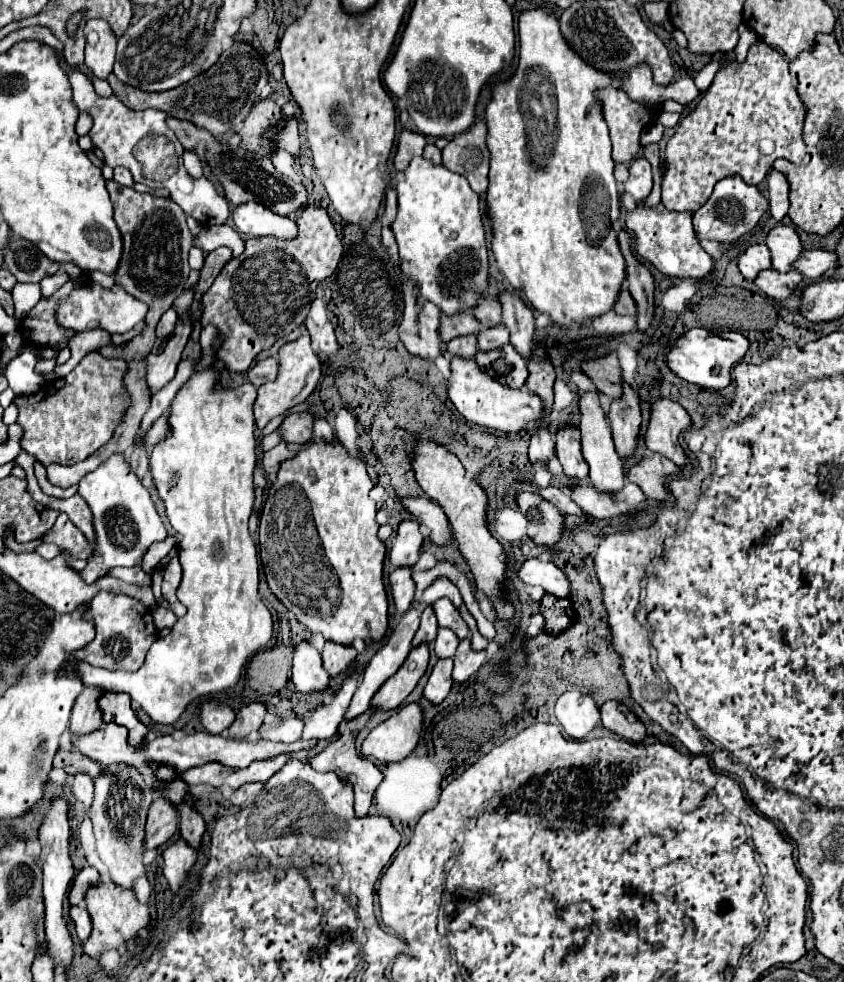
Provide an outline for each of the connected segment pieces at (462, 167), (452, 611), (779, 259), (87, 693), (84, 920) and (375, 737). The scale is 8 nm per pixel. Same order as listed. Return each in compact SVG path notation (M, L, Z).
M477 119L465 133L455 135L447 147L443 149L443 165L463 175L471 189L479 195L487 191L487 173L489 173L489 159L487 159L487 127L483 119Z
M443 597L443 599L435 601L431 607L433 607L435 615L437 615L439 627L451 629L459 639L465 639L465 637L469 635L469 629L467 629L467 625L465 625L465 621L461 619L459 611L451 605L451 601L447 601L447 599Z
M777 223L777 227L767 233L765 245L771 249L771 267L777 271L791 271L791 263L803 251L797 231L791 225L781 223Z
M85 687L81 695L75 699L75 705L71 711L71 727L69 727L71 733L83 735L101 727L103 719L101 719L101 709L97 705L99 695L103 695L101 689Z
M69 907L67 917L71 919L77 937L79 937L81 941L85 941L85 939L89 937L89 933L91 933L91 919L89 919L87 911L85 911L83 907Z
M417 703L401 707L387 721L371 729L361 745L361 755L383 763L403 761L417 747L421 737L421 719L423 715Z

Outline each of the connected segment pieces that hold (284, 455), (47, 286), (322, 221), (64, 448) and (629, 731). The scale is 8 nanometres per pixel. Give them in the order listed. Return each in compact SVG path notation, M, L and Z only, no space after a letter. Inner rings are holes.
M281 441L277 447L273 447L271 451L265 453L265 457L263 457L263 469L265 469L265 473L267 473L267 475L275 475L277 469L279 469L279 463L285 461L285 459L291 459L291 457L295 457L295 451L291 451L291 449Z
M59 271L55 275L47 275L43 281L41 281L41 289L43 289L43 295L49 297L53 291L57 291L65 281L69 279L69 275L65 271Z
M307 205L303 213L295 219L299 237L295 239L275 239L275 237L253 237L245 241L245 251L231 259L221 273L215 277L213 285L207 289L203 295L203 325L213 323L219 331L227 335L227 341L219 349L219 361L229 369L229 371L247 371L253 359L263 351L269 349L277 339L283 335L291 333L297 329L307 313L309 313L309 303L311 303L311 289L315 289L323 279L333 275L337 269L341 255L343 255L343 245L341 239L337 237L337 231L327 215L325 209Z
M87 353L81 363L63 379L45 381L39 393L15 397L19 409L17 425L23 429L21 449L33 455L41 465L73 465L87 459L111 437L121 423L129 397L123 391L123 373L127 365L119 359L105 359L99 353Z
M605 701L601 707L601 723L611 733L627 739L631 743L639 743L645 737L645 725L637 719L637 715L619 701Z

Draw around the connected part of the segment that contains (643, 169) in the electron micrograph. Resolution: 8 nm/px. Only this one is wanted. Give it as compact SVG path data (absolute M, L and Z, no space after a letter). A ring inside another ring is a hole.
M637 157L629 165L629 179L625 181L625 191L631 193L637 201L643 201L651 193L651 185L653 185L651 165L647 159Z

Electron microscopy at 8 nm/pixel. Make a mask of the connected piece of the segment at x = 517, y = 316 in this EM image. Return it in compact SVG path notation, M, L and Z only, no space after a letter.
M499 293L503 323L511 333L511 343L519 355L531 357L535 347L535 317L517 293Z

